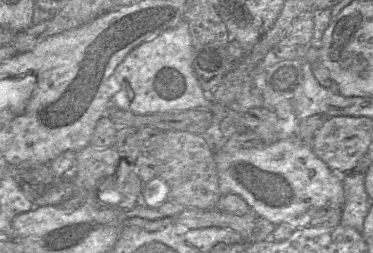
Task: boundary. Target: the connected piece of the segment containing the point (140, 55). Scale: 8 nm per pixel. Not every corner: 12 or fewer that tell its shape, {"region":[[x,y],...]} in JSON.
{"region":[[182,20],[134,48],[111,105],[134,114],[209,109]]}

